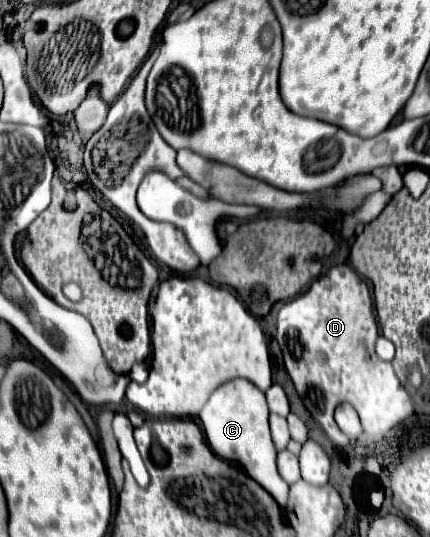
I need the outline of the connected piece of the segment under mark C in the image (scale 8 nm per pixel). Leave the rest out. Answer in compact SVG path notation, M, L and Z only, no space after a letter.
M235 378L231 382L225 382L211 394L207 404L199 412L199 420L203 424L211 450L223 460L239 462L247 470L247 474L277 500L279 506L285 506L289 486L277 474L277 466L275 466L277 450L271 440L265 394L249 380Z

